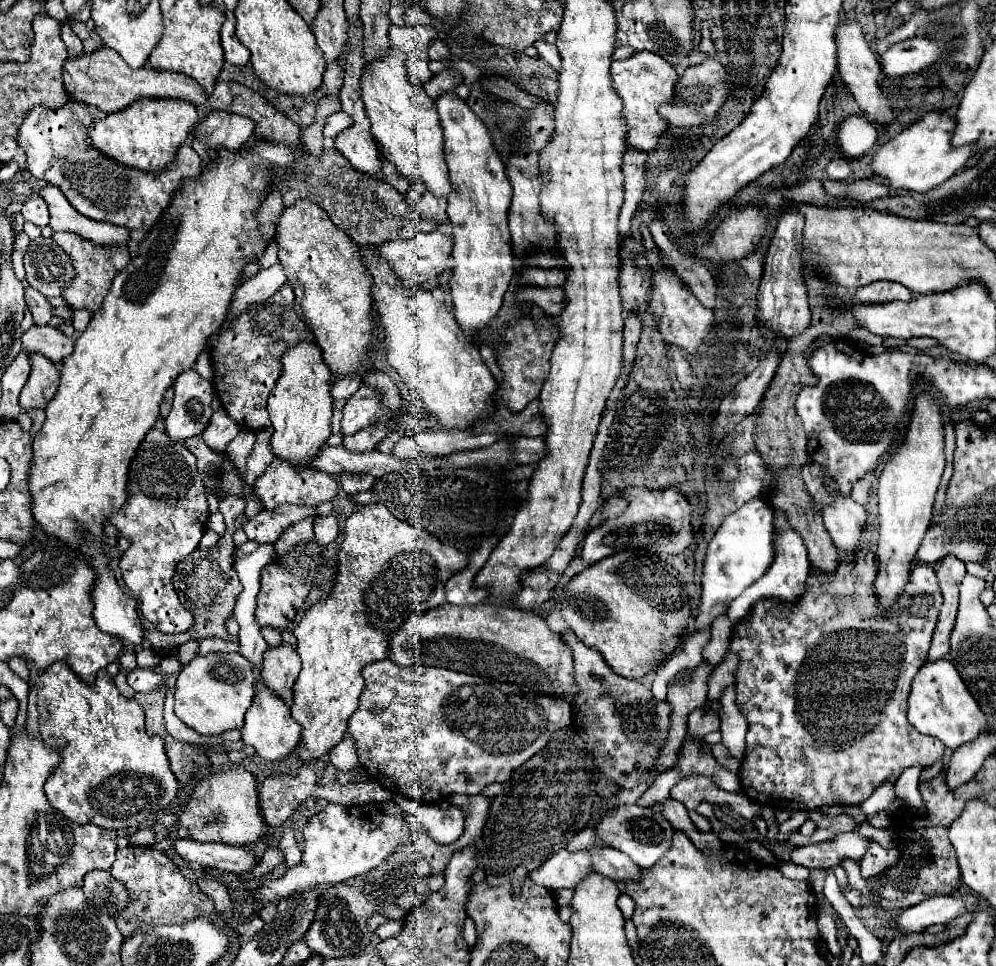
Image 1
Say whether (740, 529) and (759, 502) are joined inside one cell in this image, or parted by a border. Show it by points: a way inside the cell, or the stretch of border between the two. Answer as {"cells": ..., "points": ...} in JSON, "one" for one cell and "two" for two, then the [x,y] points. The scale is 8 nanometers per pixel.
{"cells":"one","points":[[751,514]]}

